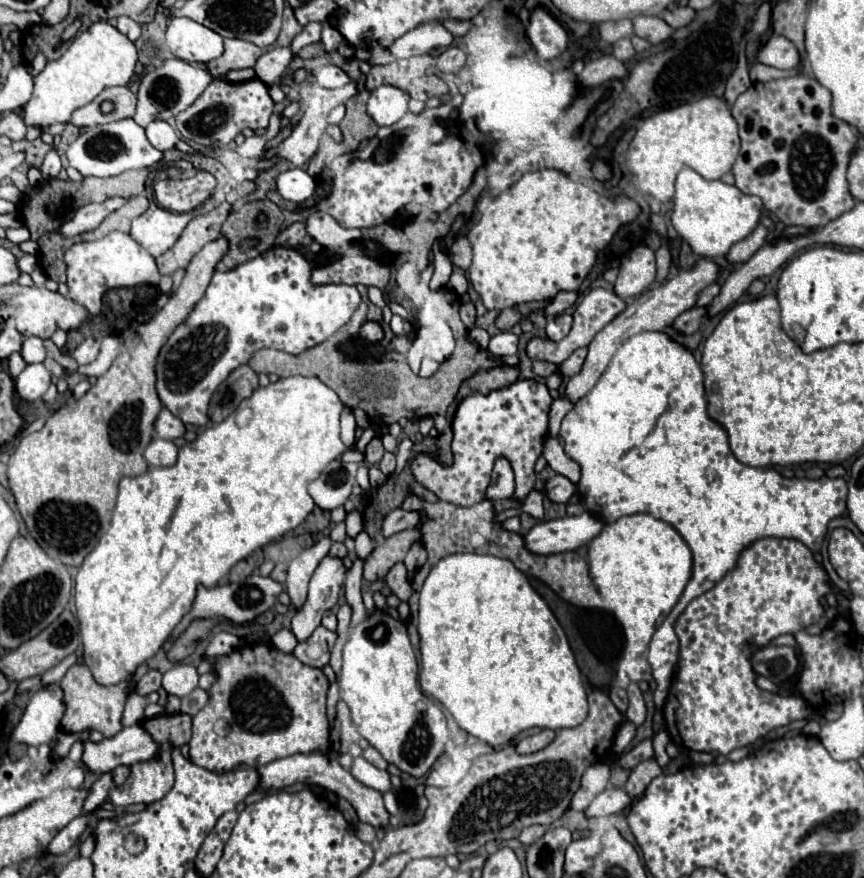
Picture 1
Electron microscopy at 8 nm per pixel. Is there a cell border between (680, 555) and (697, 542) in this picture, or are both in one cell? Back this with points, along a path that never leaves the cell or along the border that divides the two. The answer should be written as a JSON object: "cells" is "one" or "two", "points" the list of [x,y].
{"cells":"two","points":[[646,513],[673,526],[692,551],[693,562],[690,579],[680,599],[672,609]]}

